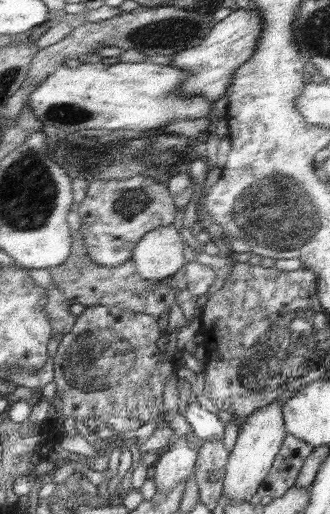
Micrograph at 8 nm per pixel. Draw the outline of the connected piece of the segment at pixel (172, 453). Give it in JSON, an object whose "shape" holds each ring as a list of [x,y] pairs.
{"shape":[[[182,436],[168,448],[160,452],[158,460],[150,468],[150,477],[156,482],[157,489],[169,490],[188,478],[196,471],[197,451],[191,441]]]}

